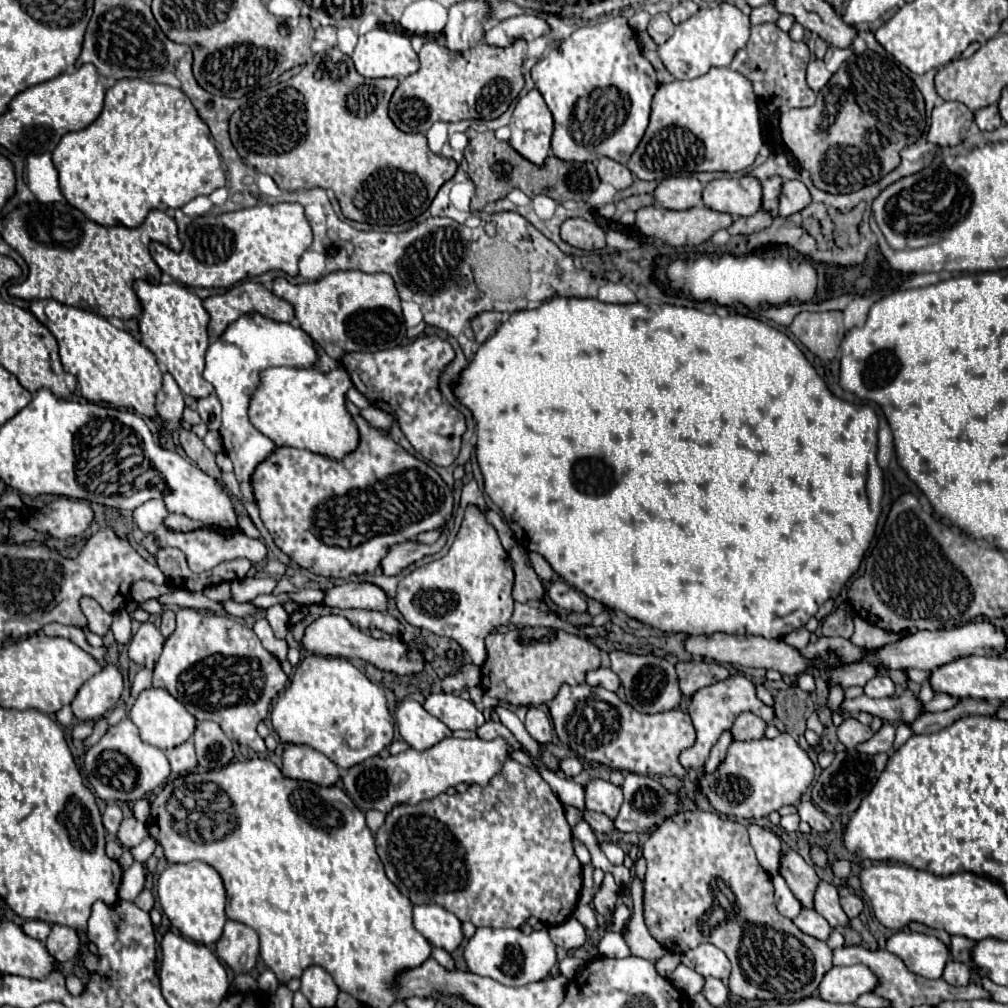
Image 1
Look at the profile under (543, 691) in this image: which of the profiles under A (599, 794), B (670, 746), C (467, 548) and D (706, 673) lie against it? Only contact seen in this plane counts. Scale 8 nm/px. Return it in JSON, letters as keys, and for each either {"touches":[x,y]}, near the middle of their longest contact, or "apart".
{"A":"apart","B":{"touches":[560,687]},"C":{"touches":[485,646]},"D":"apart"}

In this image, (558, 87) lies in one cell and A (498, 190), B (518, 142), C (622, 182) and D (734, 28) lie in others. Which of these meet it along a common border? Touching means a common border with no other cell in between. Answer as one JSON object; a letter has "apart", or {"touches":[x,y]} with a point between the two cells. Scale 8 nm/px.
{"A":{"touches":[571,160]},"B":{"touches":[551,115]},"C":{"touches":[611,159]},"D":{"touches":[638,43]}}

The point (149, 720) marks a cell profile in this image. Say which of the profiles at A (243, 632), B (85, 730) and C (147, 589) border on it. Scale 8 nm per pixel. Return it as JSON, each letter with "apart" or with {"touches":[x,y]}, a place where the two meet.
{"A":{"touches":[177,701]},"B":"apart","C":"apart"}

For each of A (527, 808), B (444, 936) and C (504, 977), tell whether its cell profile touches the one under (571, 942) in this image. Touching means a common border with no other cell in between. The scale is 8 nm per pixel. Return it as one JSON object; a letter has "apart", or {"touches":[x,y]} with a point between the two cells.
{"A":{"touches":[559,923]},"B":"apart","C":{"touches":[551,939]}}

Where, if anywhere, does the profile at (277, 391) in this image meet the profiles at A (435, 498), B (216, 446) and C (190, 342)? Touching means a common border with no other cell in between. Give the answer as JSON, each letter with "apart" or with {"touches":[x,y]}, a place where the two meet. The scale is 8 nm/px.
{"A":{"touches":[323,453]},"B":"apart","C":"apart"}

